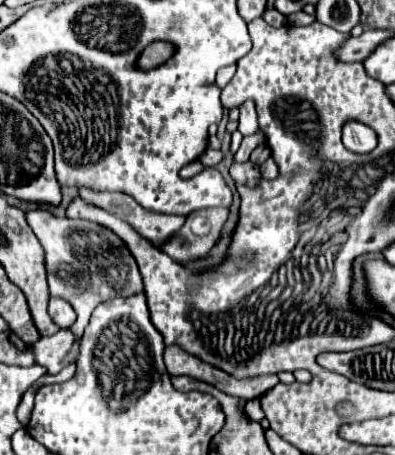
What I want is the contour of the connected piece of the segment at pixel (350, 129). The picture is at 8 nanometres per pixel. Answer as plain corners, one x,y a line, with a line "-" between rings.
348,121
344,125
342,141
350,151
356,151
356,153
370,153
378,145
378,139
372,127
358,121

